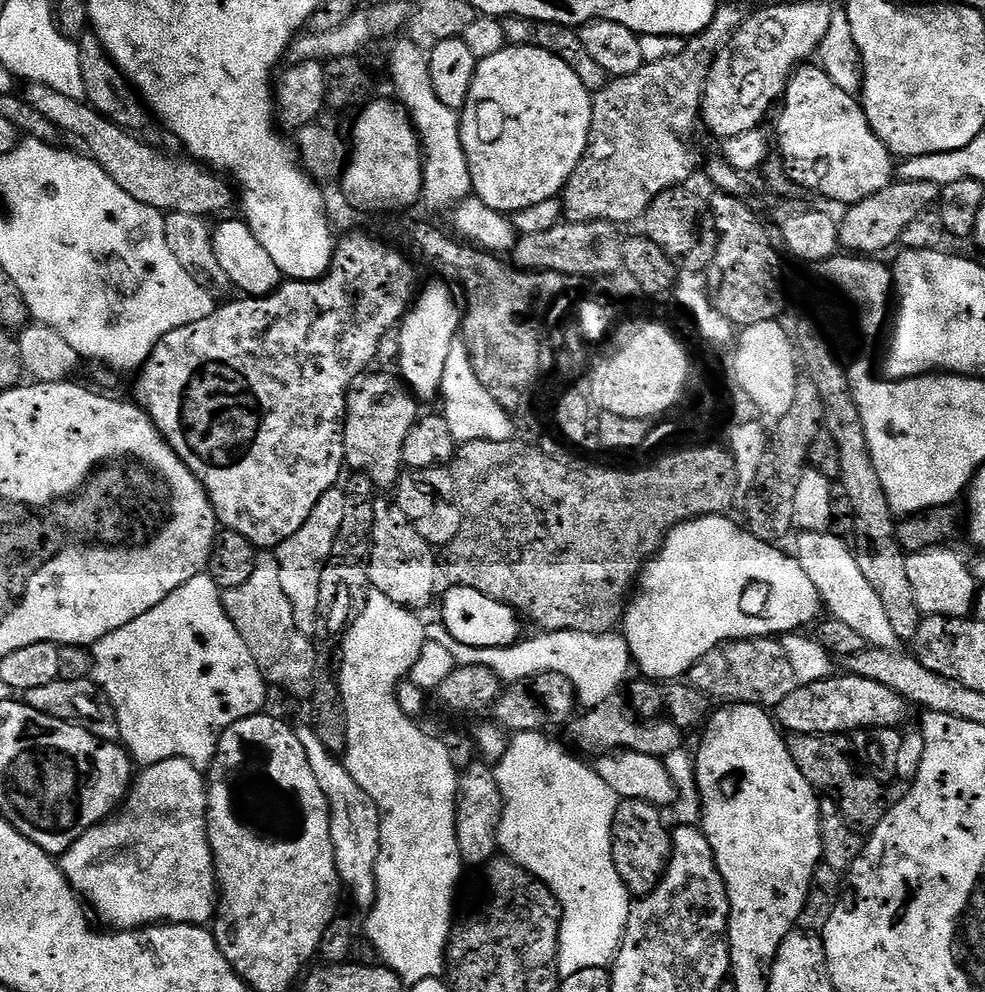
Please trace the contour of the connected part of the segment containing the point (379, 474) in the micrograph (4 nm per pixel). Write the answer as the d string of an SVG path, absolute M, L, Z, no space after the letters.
M369 371L358 377L348 391L348 417L344 423L344 463L356 472L365 472L380 488L391 489L402 475L402 446L406 434L416 425L418 411L411 391L395 375Z

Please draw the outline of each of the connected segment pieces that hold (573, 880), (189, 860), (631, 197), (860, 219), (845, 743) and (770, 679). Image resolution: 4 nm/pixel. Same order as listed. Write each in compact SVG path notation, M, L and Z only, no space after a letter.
M543 732L515 733L509 739L505 756L495 765L494 771L504 799L504 817L500 827L500 848L503 855L518 866L525 868L530 874L537 876L556 896L562 913L560 921L560 963L558 967L564 976L569 976L570 974L578 974L578 970L608 968L615 961L616 955L619 954L620 948L624 944L628 929L634 920L634 900L614 866L614 854L612 853L612 827L614 826L614 814L621 802L619 794L614 790L610 790L610 786L606 786L606 782L602 782L602 778L596 773L595 767L588 765L587 768L578 757L571 756L562 745L555 744L550 737L551 735Z
M167 760L157 764L149 764L144 772L135 777L130 791L122 805L122 811L95 824L86 834L82 834L59 857L58 863L64 871L66 879L72 883L72 889L90 905L91 911L96 912L105 920L107 927L112 930L127 930L129 928L147 928L149 924L199 924L207 925L213 919L218 907L218 881L216 878L216 864L212 860L212 851L208 841L208 827L206 826L206 810L208 809L208 789L206 776L201 769L189 760Z
M685 43L682 54L671 56L670 58L662 58L645 62L642 67L634 74L626 74L625 76L617 76L609 79L608 84L602 91L595 93L592 98L592 125L590 126L590 134L588 135L588 149L582 154L582 158L578 162L578 166L574 170L574 174L570 174L570 178L564 183L564 191L562 199L564 202L564 220L570 224L590 224L593 222L607 222L613 226L621 226L627 220L639 221L643 217L644 211L648 209L654 202L654 198L658 198L658 194L669 192L671 188L678 188L687 185L688 179L692 176L692 171L697 171L698 160L696 164L696 156L692 153L690 145L684 141L684 136L688 136L695 130L696 124L702 120L702 101L704 99L704 82L706 79L705 69L696 68L696 48L695 43Z
M897 179L888 184L878 194L862 198L862 202L851 205L848 212L839 221L840 243L849 253L872 254L884 252L887 248L897 247L902 230L918 214L929 211L939 201L941 185L926 181L908 181Z
M792 734L787 737L787 742L798 770L802 770L802 778L806 778L806 782L810 782L817 793L835 800L853 828L871 830L880 825L886 811L885 785L872 773L863 755L847 735Z
M776 638L728 640L720 644L693 666L690 683L705 696L724 700L720 702L759 704L768 710L775 709L786 694L798 687L794 665L786 656L783 643Z

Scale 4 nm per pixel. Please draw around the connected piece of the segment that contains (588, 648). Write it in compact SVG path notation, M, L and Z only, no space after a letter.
M613 630L602 634L590 634L589 632L545 632L541 631L540 636L521 638L515 644L505 648L478 648L474 652L474 662L478 666L486 666L500 675L501 681L515 682L517 680L531 680L538 674L553 672L570 678L570 682L576 690L576 697L585 709L597 708L602 702L606 702L611 696L621 691L624 679L628 671L633 671L634 661L628 643L624 641L619 631Z

